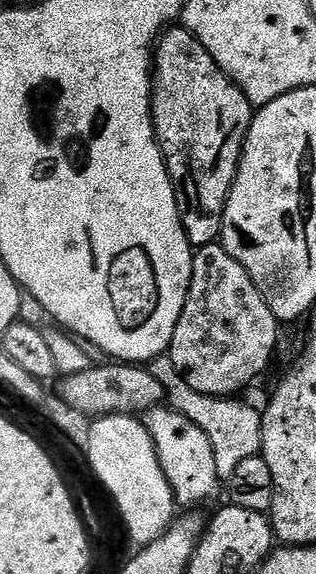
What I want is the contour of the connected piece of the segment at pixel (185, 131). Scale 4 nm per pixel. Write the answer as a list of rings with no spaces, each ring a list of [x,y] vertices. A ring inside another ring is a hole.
[[[181,24],[171,25],[158,39],[150,107],[162,158],[174,181],[184,232],[195,248],[215,245],[222,237],[224,208],[255,111],[241,88],[212,60],[204,44]]]

